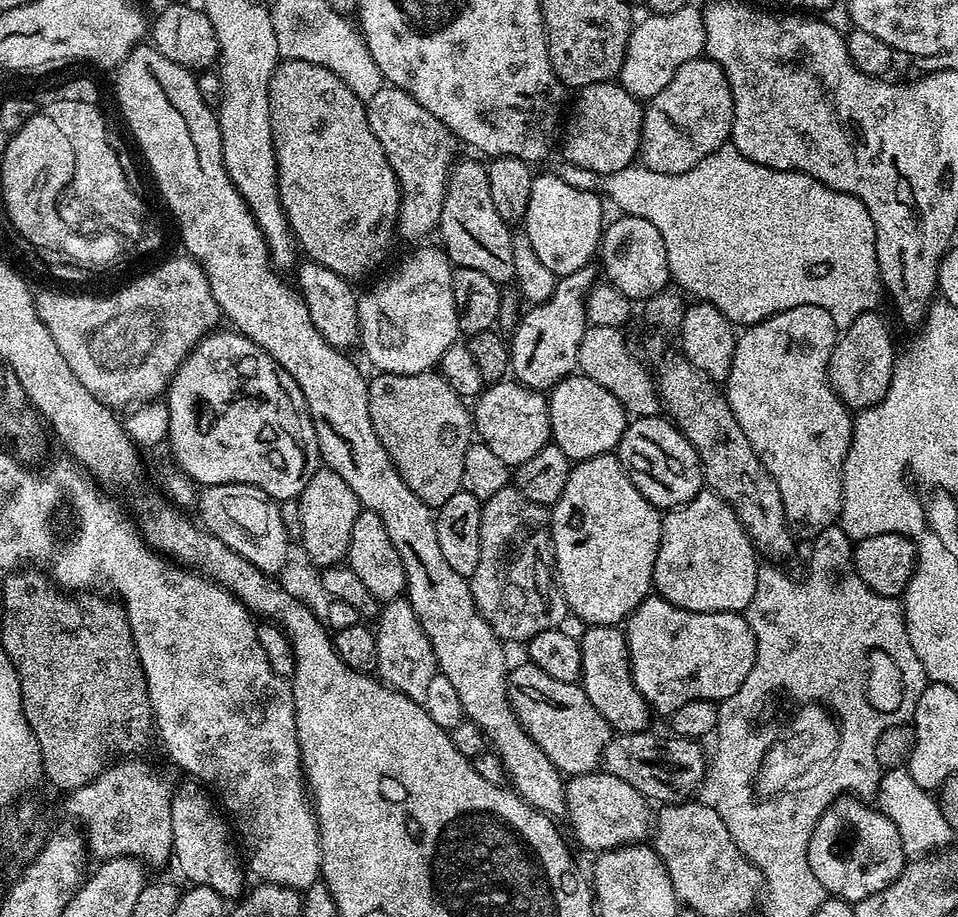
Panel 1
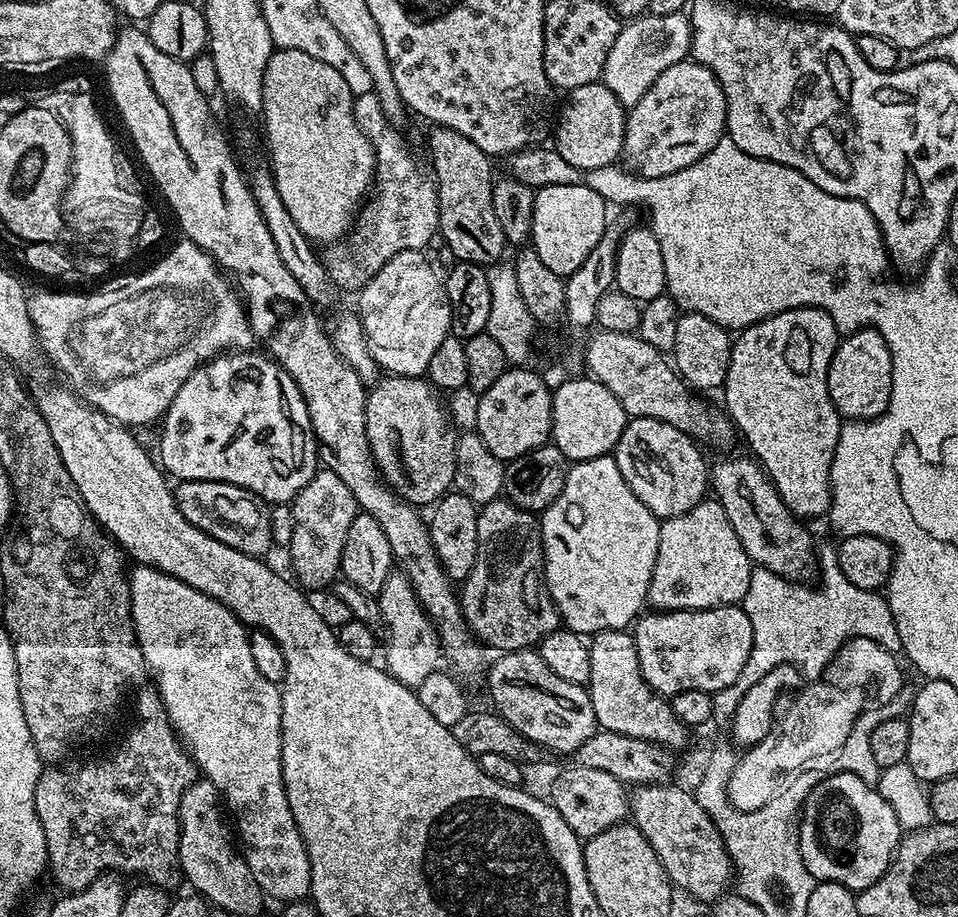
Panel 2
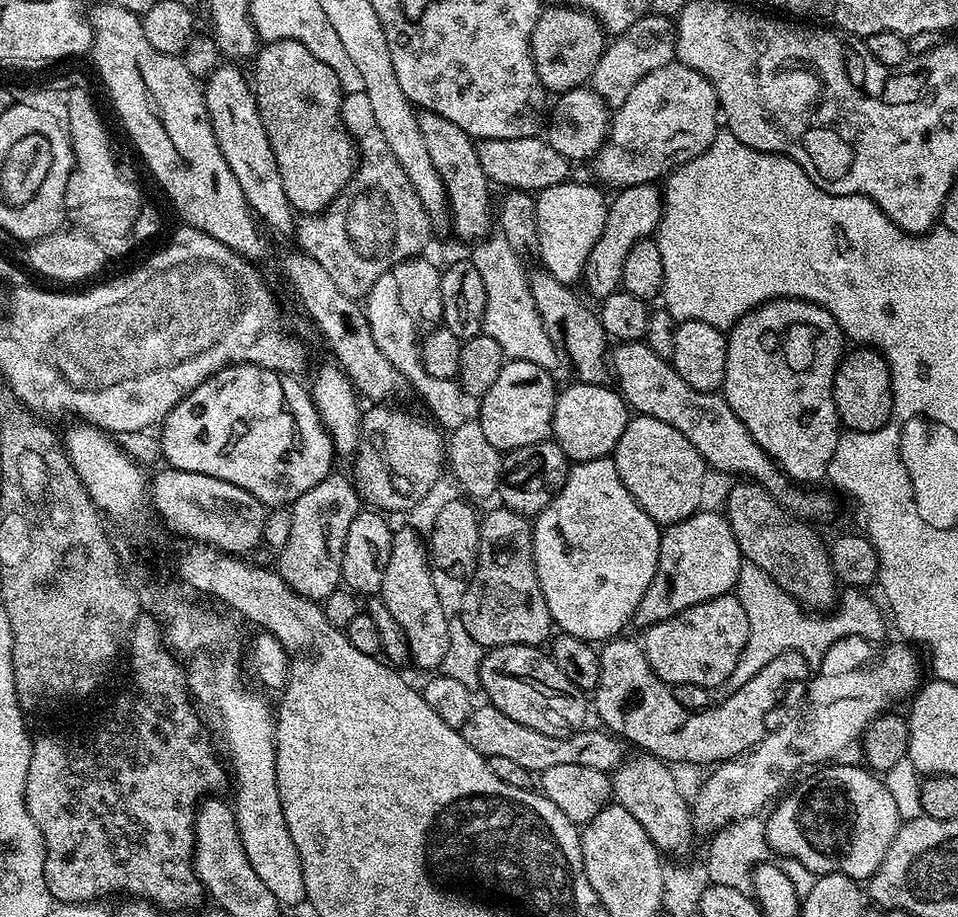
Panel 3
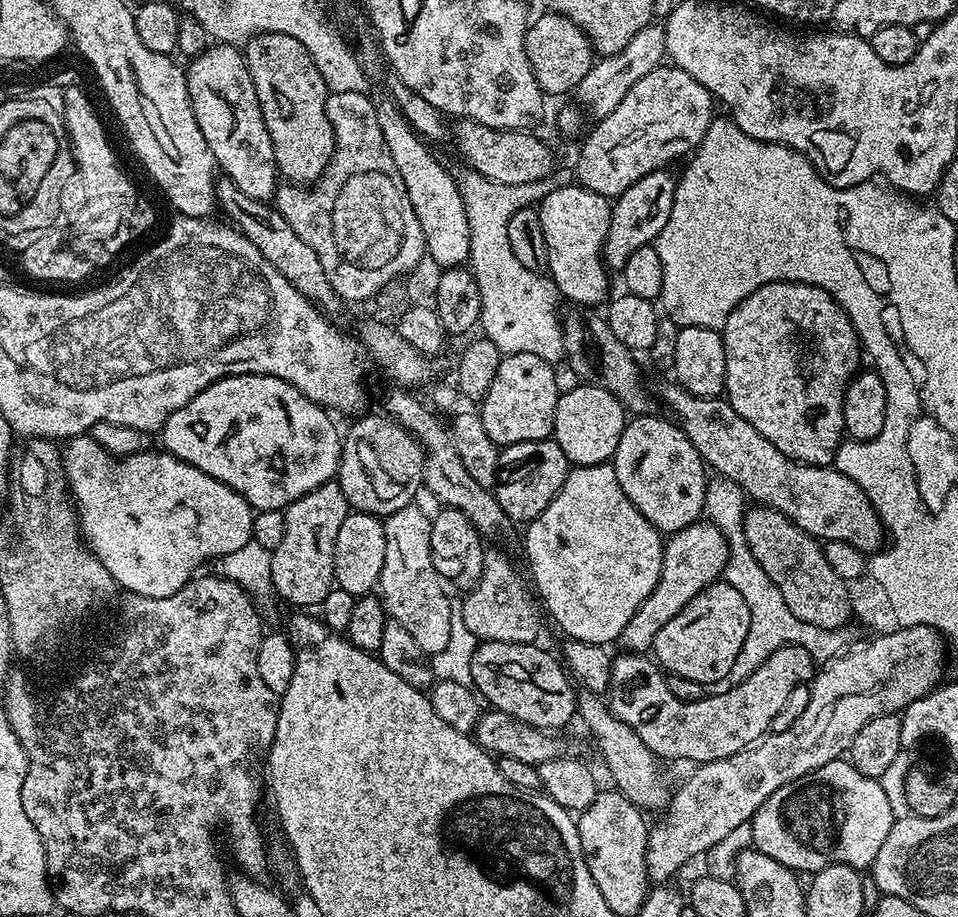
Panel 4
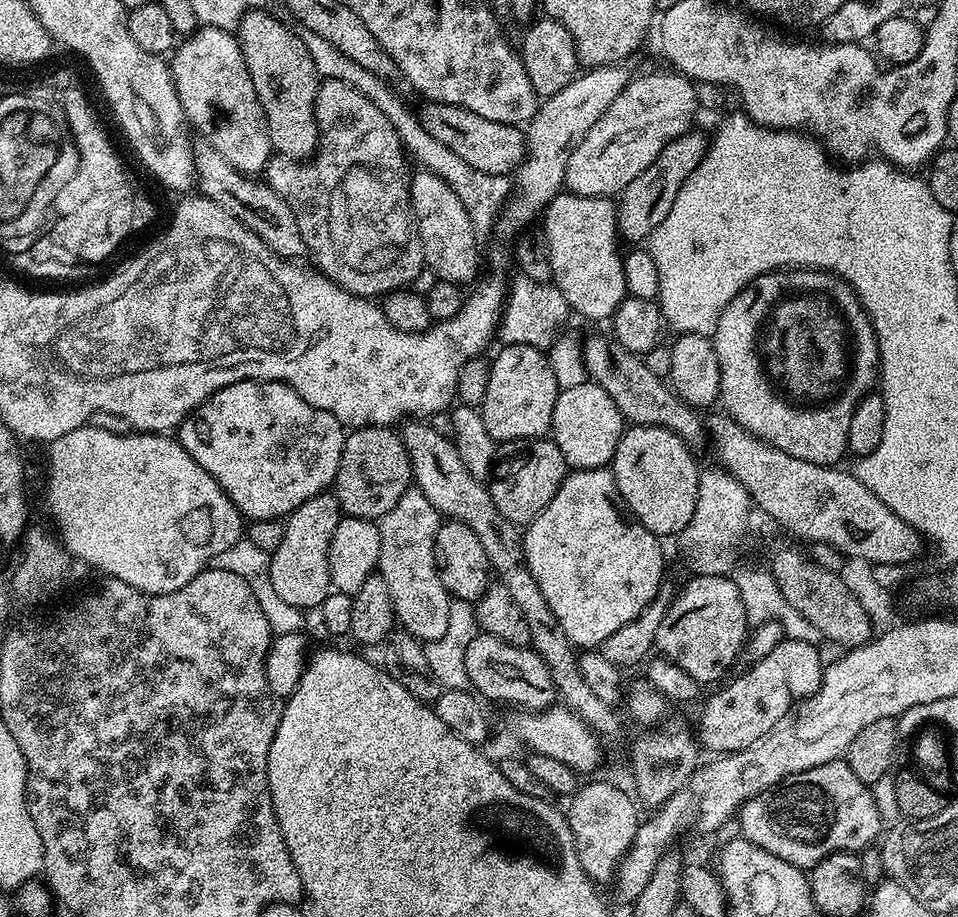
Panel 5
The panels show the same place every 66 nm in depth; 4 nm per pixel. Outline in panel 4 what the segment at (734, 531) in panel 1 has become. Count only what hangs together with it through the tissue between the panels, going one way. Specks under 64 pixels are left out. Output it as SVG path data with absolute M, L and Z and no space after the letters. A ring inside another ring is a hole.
M697 522L686 526L681 532L671 533L667 537L662 558L662 570L654 590L638 606L634 618L626 622L618 644L628 654L644 654L649 651L662 626L690 602L690 598L703 592L711 584L717 583L723 577L728 556L727 540L715 525L709 522Z

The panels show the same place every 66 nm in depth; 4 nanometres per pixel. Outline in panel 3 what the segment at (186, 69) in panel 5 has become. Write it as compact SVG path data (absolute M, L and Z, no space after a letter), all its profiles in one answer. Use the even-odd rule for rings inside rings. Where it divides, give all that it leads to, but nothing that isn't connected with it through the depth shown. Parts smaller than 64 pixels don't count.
M234 64L219 66L205 81L204 100L207 102L212 129L215 138L218 139L222 156L233 171L243 197L253 213L266 228L268 226L282 238L291 239L295 235L296 214L286 198L282 174L279 173L273 148L269 144L269 136L262 126L261 115L258 114L255 91L249 79L247 82L237 68L239 67Z

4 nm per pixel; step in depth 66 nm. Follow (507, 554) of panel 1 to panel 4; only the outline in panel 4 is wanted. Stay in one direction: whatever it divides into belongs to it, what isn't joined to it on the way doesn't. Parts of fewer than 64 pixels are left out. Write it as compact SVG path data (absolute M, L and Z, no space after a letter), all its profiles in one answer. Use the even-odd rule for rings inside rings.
M489 547L484 554L484 569L474 587L467 589L461 612L466 627L480 642L514 642L531 644L540 632L540 612L529 585L520 581L512 560L504 552ZM528 588L529 592L528 593ZM532 596L533 600L532 601ZM536 604L537 608L536 609ZM540 611L540 612L539 612Z

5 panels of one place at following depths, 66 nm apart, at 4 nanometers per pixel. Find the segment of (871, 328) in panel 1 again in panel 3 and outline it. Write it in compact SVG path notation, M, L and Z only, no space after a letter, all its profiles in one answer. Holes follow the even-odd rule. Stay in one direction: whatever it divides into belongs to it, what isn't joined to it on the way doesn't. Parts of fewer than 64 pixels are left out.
M856 346L845 351L834 374L834 406L840 423L850 432L873 432L886 422L892 413L892 372L884 355L871 346Z

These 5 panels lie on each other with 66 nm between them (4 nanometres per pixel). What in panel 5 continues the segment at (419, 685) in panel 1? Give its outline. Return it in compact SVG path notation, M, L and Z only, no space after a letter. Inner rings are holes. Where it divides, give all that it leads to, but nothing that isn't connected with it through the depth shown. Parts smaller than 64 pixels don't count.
M409 487L395 506L380 517L380 563L378 574L390 586L390 598L399 627L409 632L415 640L427 642L446 634L452 600L442 586L436 568L434 542L442 523L439 512L426 502L426 494Z

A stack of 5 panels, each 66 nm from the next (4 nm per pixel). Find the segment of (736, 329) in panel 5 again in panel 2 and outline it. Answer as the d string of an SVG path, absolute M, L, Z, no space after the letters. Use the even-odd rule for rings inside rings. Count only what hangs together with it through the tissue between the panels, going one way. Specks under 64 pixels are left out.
M791 308L785 312L768 316L764 320L759 320L757 324L751 324L748 328L743 329L735 337L730 366L728 367L726 382L722 389L722 395L724 395L723 407L728 415L732 417L732 423L737 433L742 437L742 440L745 440L752 447L750 449L751 455L755 457L760 467L772 479L772 484L778 490L782 502L786 502L786 506L798 518L809 518L808 516L823 517L832 506L832 485L828 483L828 479L830 478L830 466L834 458L834 450L838 446L842 417L837 414L834 402L830 398L828 371L830 370L832 356L836 353L837 343L838 333L834 322L830 318L830 314L826 314L822 308Z

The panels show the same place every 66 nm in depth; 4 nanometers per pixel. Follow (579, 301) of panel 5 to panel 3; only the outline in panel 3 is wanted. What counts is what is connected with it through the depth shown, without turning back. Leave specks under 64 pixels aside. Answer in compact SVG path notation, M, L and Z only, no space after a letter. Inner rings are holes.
M565 182L558 186L544 188L536 196L538 210L538 253L539 263L558 282L572 286L583 277L584 267L590 258L590 250L594 250L594 242L598 242L598 234L602 234L602 226L606 222L609 201L592 184L572 184Z

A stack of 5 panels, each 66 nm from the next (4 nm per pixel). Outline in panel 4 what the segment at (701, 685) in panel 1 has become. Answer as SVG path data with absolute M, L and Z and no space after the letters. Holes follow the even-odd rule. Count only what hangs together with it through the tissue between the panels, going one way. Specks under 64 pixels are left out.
M717 582L690 598L690 602L658 630L650 652L665 673L711 686L719 680L727 681L730 666L734 666L734 658L738 658L738 650L742 650L749 630L750 610L742 594L738 594L734 586Z

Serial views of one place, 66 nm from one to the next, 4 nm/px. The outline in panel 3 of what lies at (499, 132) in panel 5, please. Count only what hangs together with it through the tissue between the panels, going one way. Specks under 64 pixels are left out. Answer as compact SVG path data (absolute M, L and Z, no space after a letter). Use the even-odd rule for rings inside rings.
M543 135L531 136L530 138L494 138L493 140L481 140L477 143L478 160L482 162L482 170L486 170L489 181L493 185L501 184L501 189L515 190L517 192L531 192L538 194L544 188L558 186L569 179L568 167L570 161L562 154L554 150L548 144Z

